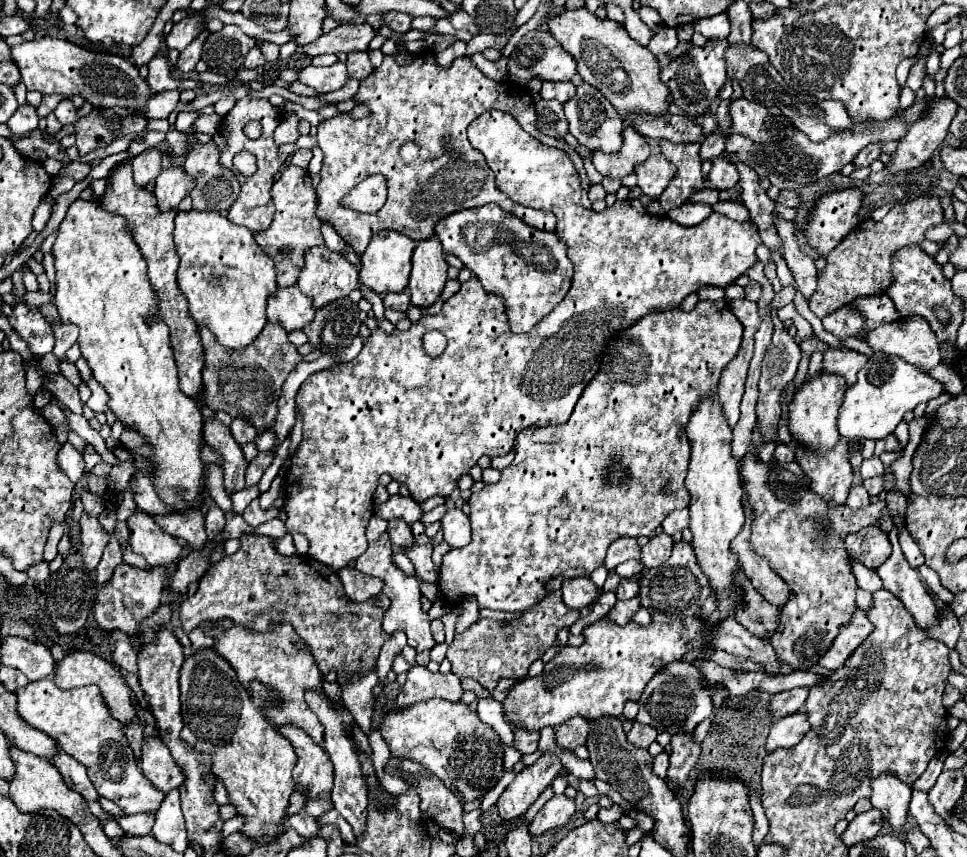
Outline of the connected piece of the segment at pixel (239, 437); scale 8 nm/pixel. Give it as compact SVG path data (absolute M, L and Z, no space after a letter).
M232 419L230 429L232 429L234 439L236 439L240 445L244 445L244 443L248 443L248 441L254 441L256 435L258 435L256 429L254 429L248 421L244 421L244 419Z

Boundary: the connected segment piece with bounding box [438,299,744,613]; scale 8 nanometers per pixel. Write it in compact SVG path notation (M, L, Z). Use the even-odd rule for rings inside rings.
M720 299L720 301L698 301L692 311L682 311L680 307L676 307L672 311L644 315L634 323L634 327L630 325L628 329L620 331L614 339L610 339L604 359L600 363L600 369L594 375L594 379L586 385L570 419L564 425L532 427L532 429L522 431L514 443L514 453L516 453L514 461L502 471L500 481L494 485L486 485L482 491L472 493L472 497L468 499L472 541L462 549L450 549L442 557L442 565L440 565L440 573L438 573L438 589L440 589L442 597L446 599L448 607L458 605L466 597L476 597L480 609L486 607L486 609L506 611L506 613L524 613L546 595L546 583L550 579L558 577L568 567L582 567L588 573L592 573L596 567L600 567L604 563L604 555L606 555L606 549L610 547L610 543L614 543L620 537L650 535L658 525L662 525L662 521L668 517L668 513L672 513L674 509L688 507L688 491L684 487L684 475L688 469L688 437L684 435L684 423L692 415L696 405L702 403L702 399L706 399L710 393L718 391L718 379L720 379L724 365L730 363L740 349L742 331L744 331L742 323L730 311L728 303L724 299ZM612 465L620 465L626 471L628 481L624 481L624 483L606 481L604 475L608 475L606 471Z

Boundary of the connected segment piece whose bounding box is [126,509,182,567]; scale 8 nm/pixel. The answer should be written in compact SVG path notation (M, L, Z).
M136 509L126 519L126 525L130 531L128 543L132 551L142 555L150 567L168 565L180 557L182 547L176 543L172 535L168 535L164 529L156 525L152 515Z

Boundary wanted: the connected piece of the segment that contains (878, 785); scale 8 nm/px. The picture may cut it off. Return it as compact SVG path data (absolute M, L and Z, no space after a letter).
M882 773L872 779L872 807L880 809L890 827L898 829L906 823L908 815L908 799L912 797L912 789L902 783L894 773Z

